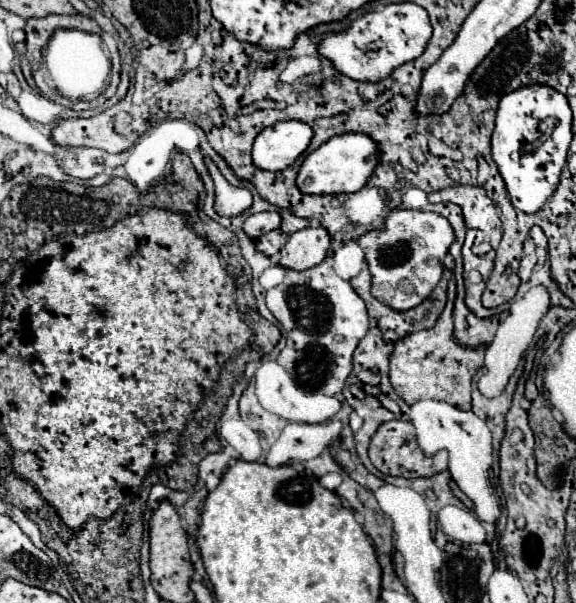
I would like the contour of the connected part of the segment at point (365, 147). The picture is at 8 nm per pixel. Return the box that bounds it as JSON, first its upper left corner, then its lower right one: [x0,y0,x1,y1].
[298,132,380,194]

